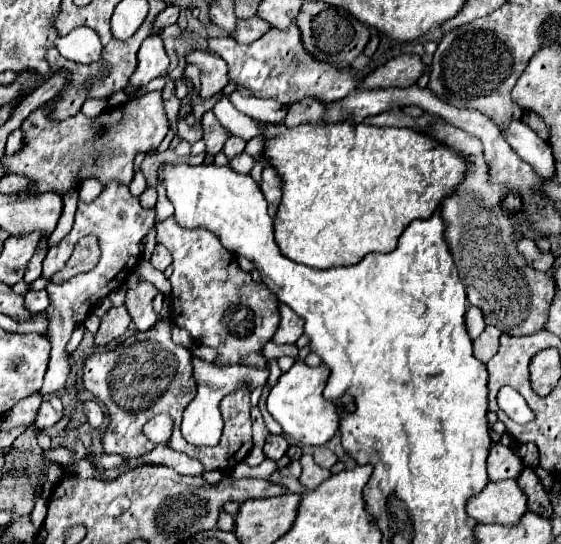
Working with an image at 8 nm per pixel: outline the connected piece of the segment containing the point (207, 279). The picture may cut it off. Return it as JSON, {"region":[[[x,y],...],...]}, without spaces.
{"region":[[[168,217],[158,223],[156,241],[168,247],[174,257],[174,273],[170,275],[172,323],[186,329],[194,341],[216,349],[218,357],[214,365],[218,367],[266,367],[266,357],[260,351],[274,337],[280,325],[278,299],[272,291],[262,283],[254,283],[250,273],[244,273],[238,267],[236,257],[230,251],[224,251],[220,239],[204,227],[188,229],[178,225],[174,217]]]}

